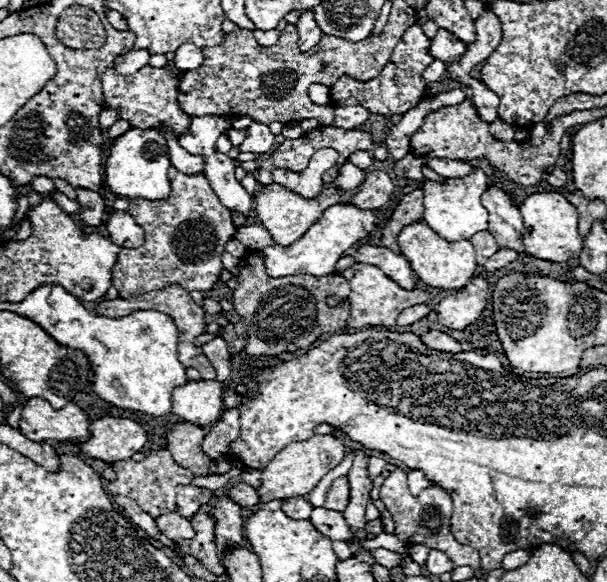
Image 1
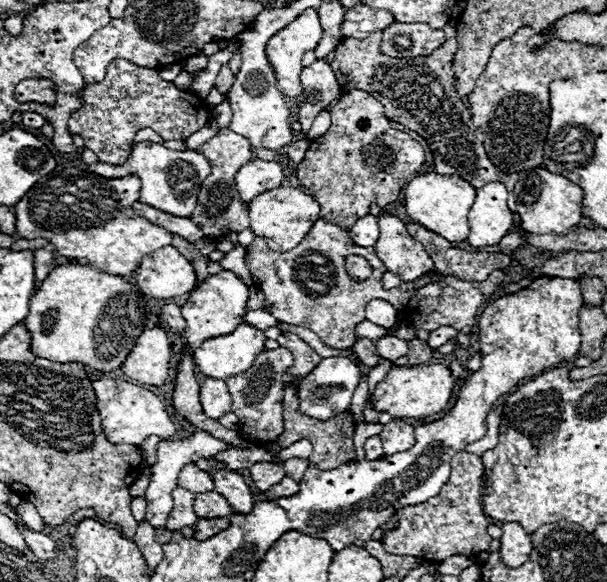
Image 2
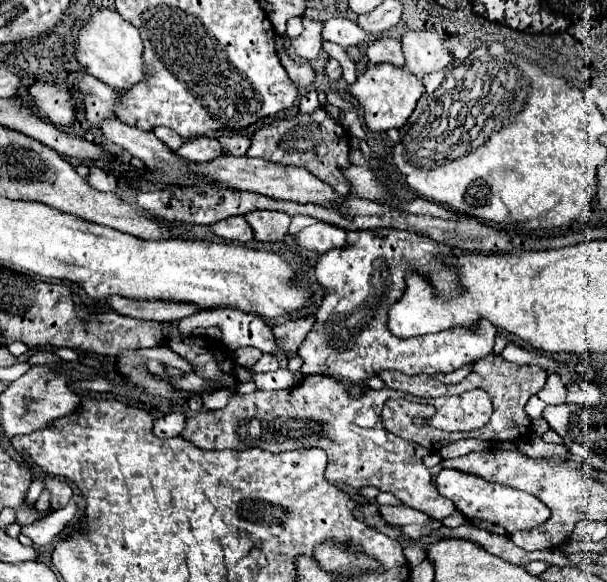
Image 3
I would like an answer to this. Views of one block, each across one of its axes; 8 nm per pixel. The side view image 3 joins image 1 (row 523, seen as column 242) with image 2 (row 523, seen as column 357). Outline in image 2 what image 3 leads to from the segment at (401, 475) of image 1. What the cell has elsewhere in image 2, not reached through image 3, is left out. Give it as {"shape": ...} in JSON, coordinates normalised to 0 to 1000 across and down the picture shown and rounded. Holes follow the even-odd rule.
{"shape":[[[755,777],[743,790],[741,828],[735,828],[718,852],[712,852],[705,863],[659,873],[659,880],[652,880],[656,900],[652,907],[633,914],[633,945],[659,955],[689,955],[705,966],[728,966],[751,952],[787,955],[791,948],[804,945],[811,924],[801,911],[804,890],[794,873],[794,818],[797,804],[791,784]]]}

